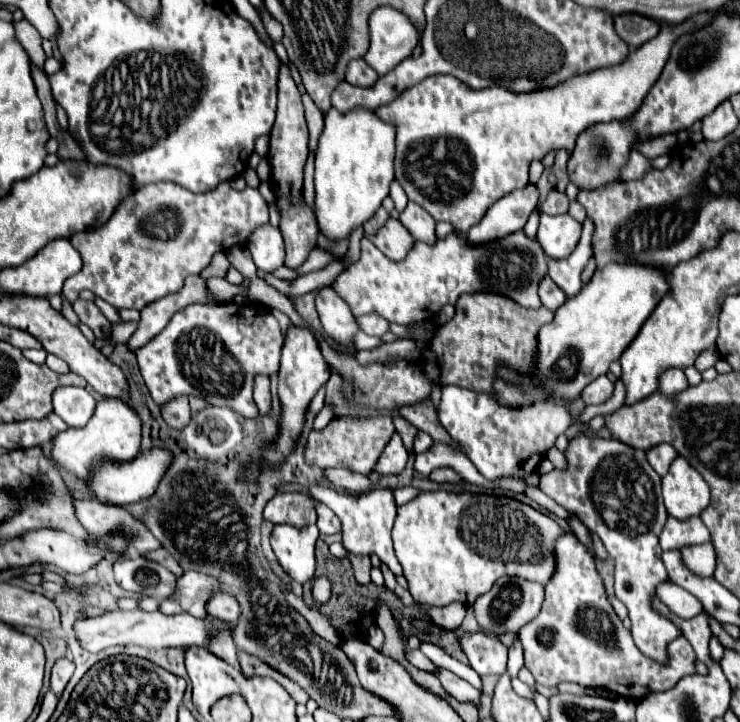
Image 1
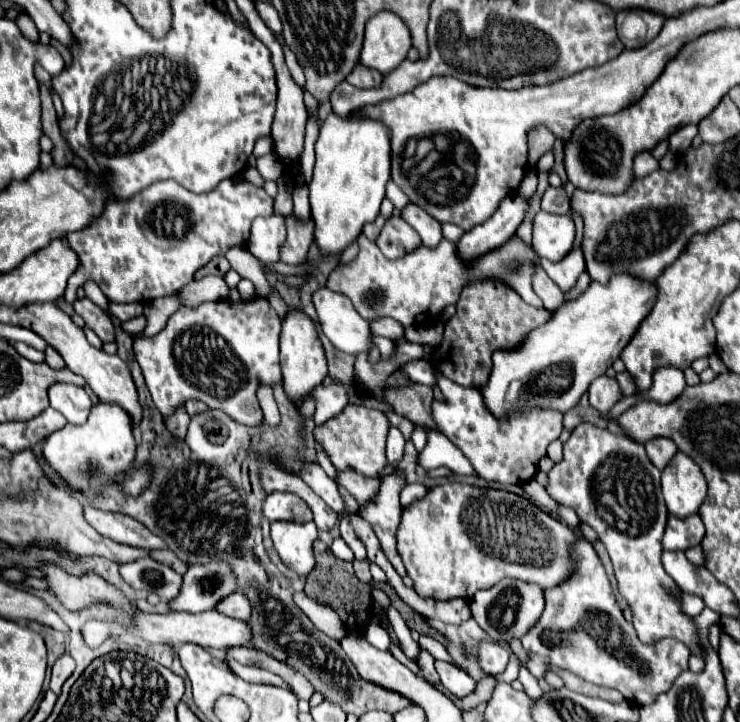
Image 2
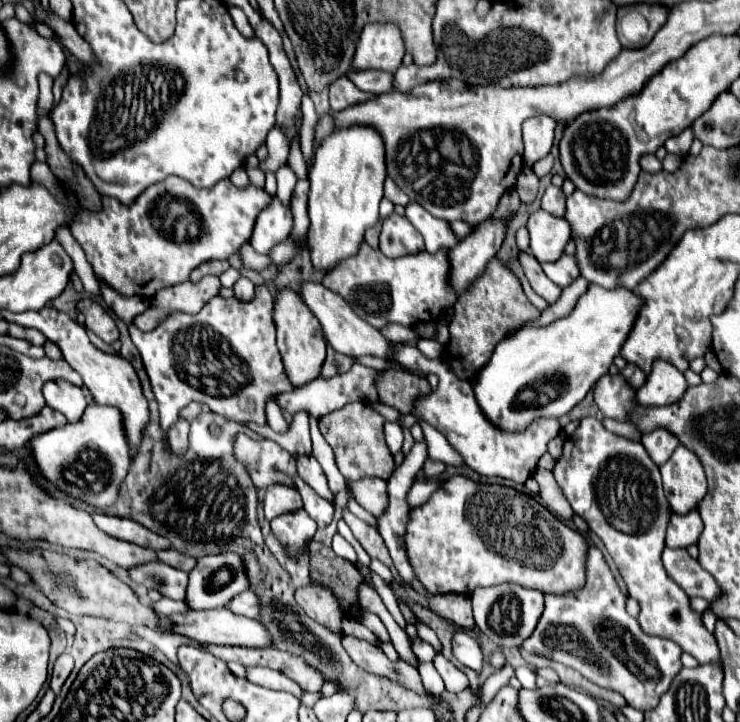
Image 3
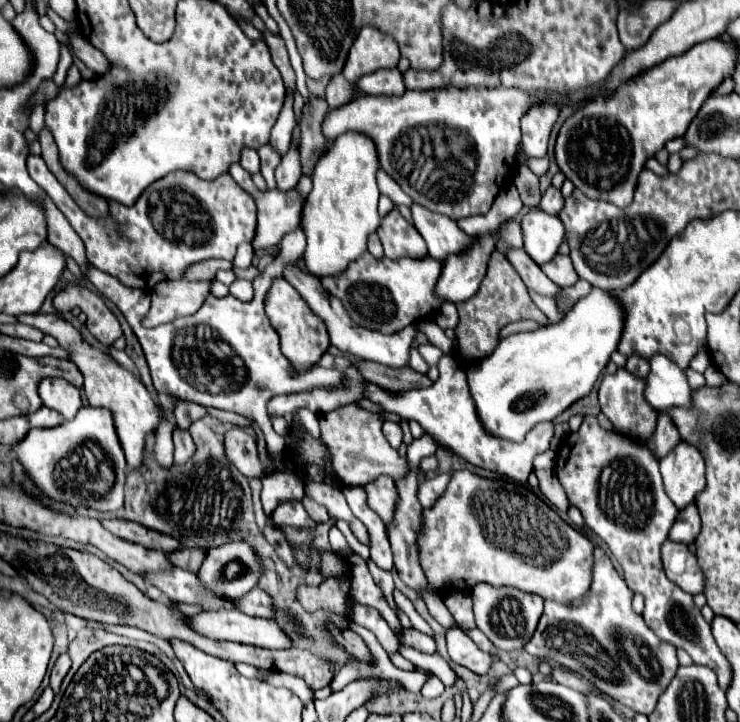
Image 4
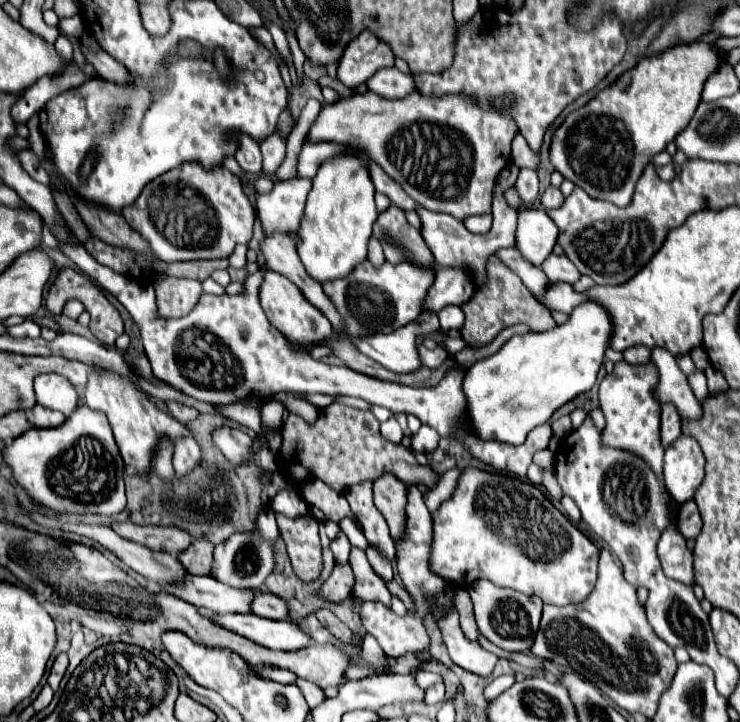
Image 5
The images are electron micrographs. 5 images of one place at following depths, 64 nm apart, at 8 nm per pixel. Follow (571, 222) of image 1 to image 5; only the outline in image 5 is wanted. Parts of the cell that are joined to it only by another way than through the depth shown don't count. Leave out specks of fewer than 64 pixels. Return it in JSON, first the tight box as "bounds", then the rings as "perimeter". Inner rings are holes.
{"bounds":[516,210,558,266],"perimeter":[[[522,210],[518,212],[516,248],[524,260],[534,266],[542,266],[544,258],[556,244],[558,228],[544,210]]]}

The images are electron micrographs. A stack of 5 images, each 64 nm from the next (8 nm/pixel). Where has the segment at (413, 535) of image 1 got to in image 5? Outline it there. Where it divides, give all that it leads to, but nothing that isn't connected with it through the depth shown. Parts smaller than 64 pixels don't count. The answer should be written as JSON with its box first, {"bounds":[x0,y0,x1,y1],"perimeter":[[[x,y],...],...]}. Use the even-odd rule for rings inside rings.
{"bounds":[432,468,600,606],"perimeter":[[[464,468],[464,474],[460,476],[460,482],[458,482],[458,488],[454,492],[454,496],[450,500],[446,500],[434,514],[434,542],[432,542],[432,570],[436,574],[442,574],[444,580],[452,582],[452,584],[458,584],[458,586],[464,586],[464,584],[470,584],[474,580],[480,580],[480,578],[486,578],[490,582],[494,582],[496,586],[502,586],[502,588],[512,588],[512,590],[520,590],[522,594],[528,594],[528,596],[538,596],[542,598],[544,604],[554,604],[554,606],[568,606],[568,604],[580,604],[584,602],[596,582],[598,582],[598,556],[600,556],[600,550],[558,510],[554,508],[554,504],[530,482],[524,482],[524,480],[518,480],[514,476],[508,476],[508,474],[498,474],[498,472],[486,472],[486,470],[480,470],[480,468]]]}

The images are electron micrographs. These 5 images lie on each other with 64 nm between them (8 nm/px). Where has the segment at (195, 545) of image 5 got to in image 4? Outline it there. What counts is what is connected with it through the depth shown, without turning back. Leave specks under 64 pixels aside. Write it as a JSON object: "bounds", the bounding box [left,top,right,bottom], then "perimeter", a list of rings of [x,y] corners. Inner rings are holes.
{"bounds":[170,548,206,574],"perimeter":[[[182,548],[170,554],[170,560],[174,562],[174,566],[194,574],[200,570],[204,558],[206,558],[206,548]]]}

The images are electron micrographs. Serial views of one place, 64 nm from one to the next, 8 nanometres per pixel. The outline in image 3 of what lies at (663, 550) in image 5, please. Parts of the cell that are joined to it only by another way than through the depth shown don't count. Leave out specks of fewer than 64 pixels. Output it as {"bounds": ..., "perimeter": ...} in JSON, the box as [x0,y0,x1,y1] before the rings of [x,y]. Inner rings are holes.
{"bounds":[662,548,720,602],"perimeter":[[[664,548],[662,562],[668,576],[688,596],[702,596],[712,602],[720,594],[720,588],[718,584],[714,584],[714,578],[684,548]]]}

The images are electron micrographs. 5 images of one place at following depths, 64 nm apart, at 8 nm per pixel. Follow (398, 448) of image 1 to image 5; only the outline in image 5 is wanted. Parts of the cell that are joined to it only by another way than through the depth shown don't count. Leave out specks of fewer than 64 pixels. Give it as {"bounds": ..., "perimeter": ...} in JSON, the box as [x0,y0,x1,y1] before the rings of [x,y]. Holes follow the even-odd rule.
{"bounds":[380,416,402,442],"perimeter":[[[392,416],[390,420],[386,420],[386,422],[382,422],[380,424],[380,430],[382,430],[382,436],[386,438],[386,440],[390,440],[390,442],[400,442],[402,440],[402,428],[400,428],[400,424],[396,422],[396,418]]]}

